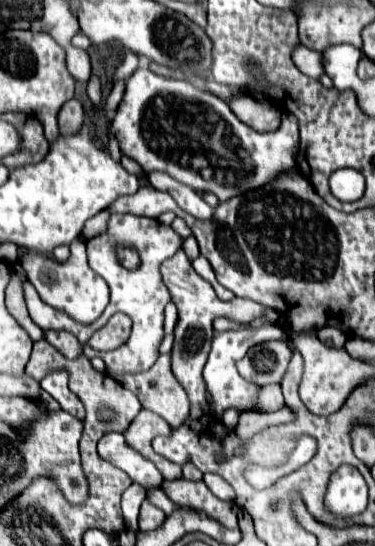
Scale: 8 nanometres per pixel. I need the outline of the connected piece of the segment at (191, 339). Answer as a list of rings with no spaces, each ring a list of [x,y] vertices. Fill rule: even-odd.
[[[182,249],[172,259],[160,265],[160,275],[162,275],[164,285],[170,291],[174,305],[178,307],[178,321],[174,327],[174,345],[170,351],[172,373],[190,399],[190,417],[198,419],[210,411],[208,401],[206,401],[206,385],[202,381],[202,369],[204,369],[204,363],[206,363],[206,357],[210,353],[212,339],[214,339],[212,321],[218,317],[226,317],[240,325],[250,325],[254,319],[262,319],[264,323],[280,323],[280,313],[250,299],[234,297],[234,301],[220,301],[214,289],[208,285],[208,281],[204,281],[202,277],[198,277],[198,273],[194,273],[192,263]]]

